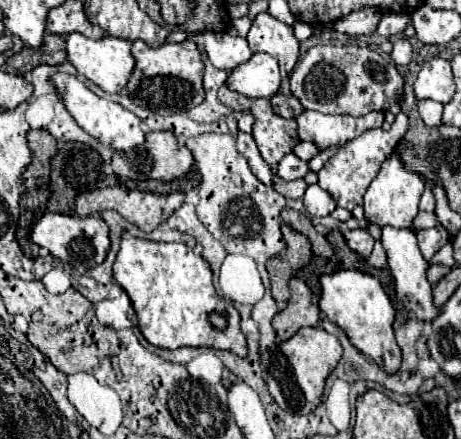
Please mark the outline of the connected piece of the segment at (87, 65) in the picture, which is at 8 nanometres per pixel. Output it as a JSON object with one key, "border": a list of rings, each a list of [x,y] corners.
{"border":[[[73,32],[67,36],[65,50],[67,50],[67,60],[77,68],[77,72],[109,94],[121,92],[125,88],[135,66],[135,58],[131,56],[131,42],[115,36],[107,36],[107,34],[101,40],[91,40],[83,34]]]}

